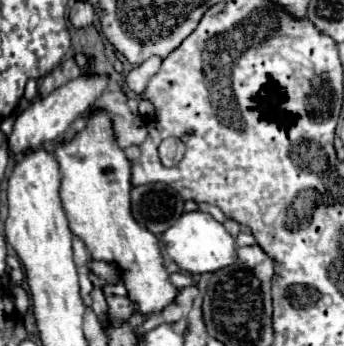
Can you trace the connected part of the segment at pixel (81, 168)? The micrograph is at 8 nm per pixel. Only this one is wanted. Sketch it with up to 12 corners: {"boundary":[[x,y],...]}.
{"boundary":[[107,113],[61,141],[61,201],[141,313],[179,291],[131,217],[131,163]]}

